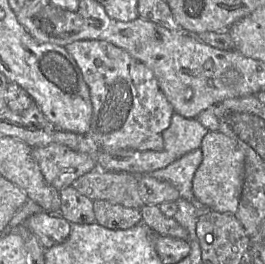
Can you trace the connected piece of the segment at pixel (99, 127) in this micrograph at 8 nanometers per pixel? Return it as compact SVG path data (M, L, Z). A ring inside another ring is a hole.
M79 40L65 46L88 85L92 103L90 128L85 134L103 148L135 149L148 138L161 134L171 122L174 109L159 88L153 72L125 50L101 40Z

